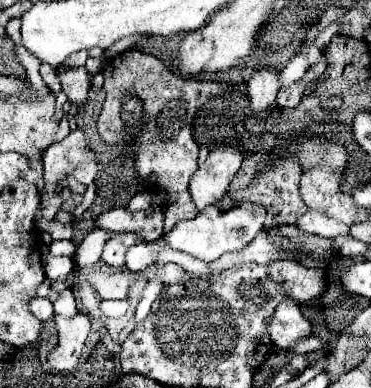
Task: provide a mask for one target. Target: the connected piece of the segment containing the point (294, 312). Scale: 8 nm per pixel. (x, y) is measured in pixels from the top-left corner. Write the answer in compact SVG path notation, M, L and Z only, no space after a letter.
M288 296L282 298L282 304L268 318L266 330L270 334L272 344L280 350L296 346L302 338L310 336L312 332L310 322L302 316L298 304Z

